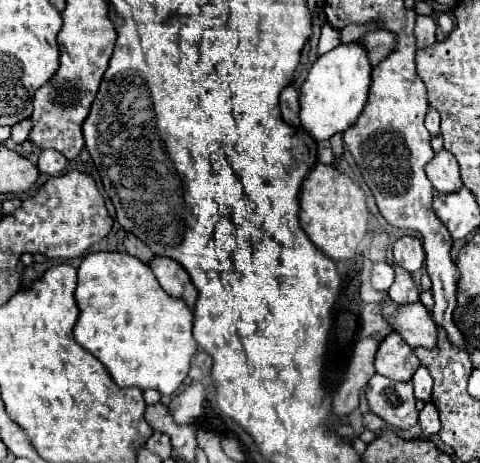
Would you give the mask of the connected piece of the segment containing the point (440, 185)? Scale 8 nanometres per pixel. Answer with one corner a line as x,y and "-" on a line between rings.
445,148
433,156
433,160
425,166
425,172
427,172
427,178
431,180
431,184
441,194
455,192
455,190
459,190
459,186
463,186
461,176
459,176
457,160

